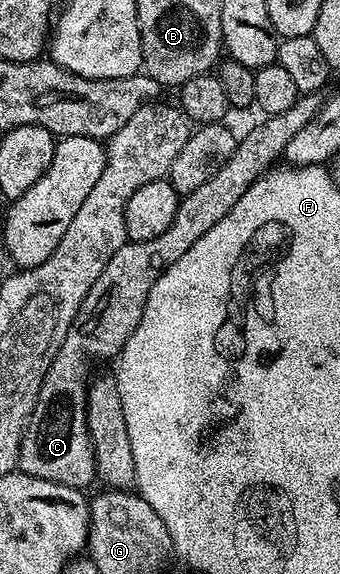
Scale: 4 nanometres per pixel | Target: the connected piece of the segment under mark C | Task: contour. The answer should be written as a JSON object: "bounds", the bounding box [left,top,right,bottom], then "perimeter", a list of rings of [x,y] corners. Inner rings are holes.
{"bounds":[17,93,323,486],"perimeter":[[[320,93],[302,94],[286,114],[275,114],[266,117],[265,122],[253,126],[237,139],[237,147],[231,156],[199,188],[184,195],[178,201],[175,220],[163,236],[155,236],[155,240],[126,241],[107,260],[105,270],[97,277],[95,284],[87,292],[77,309],[77,315],[68,323],[69,335],[60,339],[55,353],[48,359],[47,369],[43,374],[41,391],[37,393],[37,403],[29,423],[21,437],[21,446],[17,449],[17,465],[20,473],[30,474],[48,482],[58,482],[64,486],[94,485],[97,477],[93,441],[89,435],[87,422],[87,404],[89,403],[89,362],[96,358],[116,359],[125,341],[141,319],[141,310],[149,295],[153,282],[170,262],[179,260],[203,232],[207,232],[227,216],[227,212],[247,192],[252,182],[256,182],[262,174],[274,165],[273,162],[282,157],[295,132],[310,125],[320,115],[323,98]]]}

